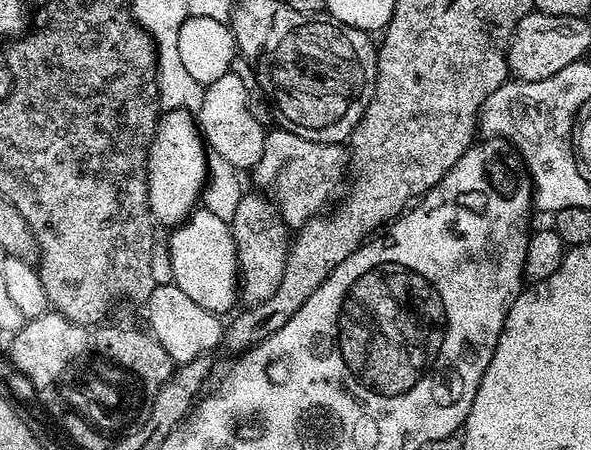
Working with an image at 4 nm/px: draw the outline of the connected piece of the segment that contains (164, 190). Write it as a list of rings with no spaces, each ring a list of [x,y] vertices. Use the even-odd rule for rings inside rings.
[[[167,111],[160,116],[151,150],[147,152],[147,202],[160,226],[178,226],[200,204],[203,187],[207,184],[208,156],[203,134],[190,112]]]

